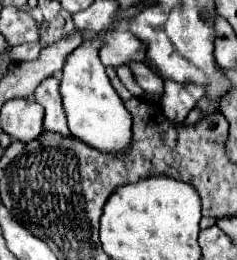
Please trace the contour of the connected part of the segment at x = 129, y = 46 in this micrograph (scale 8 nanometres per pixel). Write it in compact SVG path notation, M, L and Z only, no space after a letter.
M119 27L111 35L105 35L105 47L101 49L101 63L105 67L123 67L129 63L145 63L153 69L147 59L147 47L127 27Z

